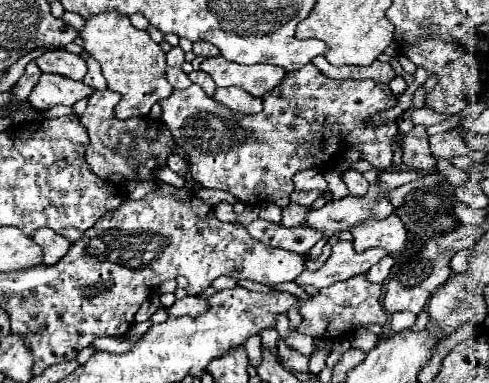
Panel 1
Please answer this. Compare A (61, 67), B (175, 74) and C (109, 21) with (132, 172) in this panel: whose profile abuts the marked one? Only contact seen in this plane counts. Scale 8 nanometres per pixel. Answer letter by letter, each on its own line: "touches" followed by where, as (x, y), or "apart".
A: apart
B: apart
C: touches (115, 106)

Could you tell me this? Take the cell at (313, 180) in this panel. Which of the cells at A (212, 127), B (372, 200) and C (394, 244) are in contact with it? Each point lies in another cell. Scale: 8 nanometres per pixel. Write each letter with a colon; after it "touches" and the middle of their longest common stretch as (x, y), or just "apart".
A: touches (300, 171)
B: touches (322, 206)
C: apart

